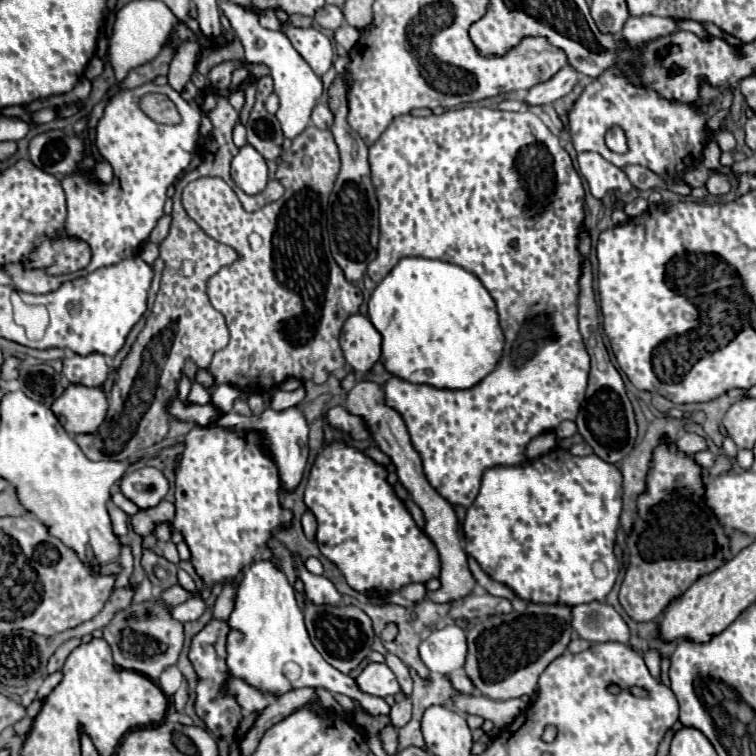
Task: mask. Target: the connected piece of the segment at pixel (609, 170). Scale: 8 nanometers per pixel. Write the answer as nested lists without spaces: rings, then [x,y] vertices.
[[[581,152],[579,168],[595,198],[603,198],[607,192],[629,192],[633,186],[625,172],[611,162],[607,162],[597,152]]]

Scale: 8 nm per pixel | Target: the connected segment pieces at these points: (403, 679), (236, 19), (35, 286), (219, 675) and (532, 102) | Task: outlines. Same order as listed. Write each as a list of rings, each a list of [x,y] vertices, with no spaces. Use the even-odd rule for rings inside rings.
[[[387,654],[387,656],[385,656],[385,662],[387,662],[387,666],[395,672],[397,682],[401,684],[401,690],[407,690],[407,694],[411,694],[413,684],[411,684],[411,676],[409,676],[407,666],[405,666],[405,664],[395,656],[395,654]]]
[[[221,2],[219,8],[229,18],[231,28],[235,30],[237,38],[241,40],[247,62],[257,62],[257,64],[261,62],[271,68],[271,76],[275,80],[275,94],[279,96],[277,120],[281,122],[285,138],[295,138],[297,134],[301,134],[307,128],[311,110],[317,104],[317,98],[323,94],[321,78],[317,78],[317,74],[309,68],[309,64],[301,58],[301,54],[293,48],[293,44],[289,42],[289,38],[283,32],[273,32],[273,30],[261,28],[257,14],[253,10],[231,4],[231,2]]]
[[[149,82],[135,90],[115,92],[103,110],[103,116],[97,122],[97,148],[101,156],[105,156],[105,160],[113,166],[115,172],[113,182],[99,184],[81,172],[61,178],[63,190],[67,194],[65,232],[85,240],[91,246],[93,252],[91,264],[79,272],[65,276],[47,276],[43,270],[27,270],[23,268],[23,264],[5,266],[3,270],[13,278],[15,288],[21,292],[45,294],[57,290],[67,280],[87,276],[97,268],[111,266],[125,258],[135,256],[135,252],[147,242],[147,236],[155,228],[157,220],[163,216],[167,188],[191,162],[199,138],[199,120],[201,120],[199,108],[185,102],[181,94],[167,84],[157,86]],[[149,92],[159,92],[169,96],[177,106],[183,122],[177,126],[165,126],[153,122],[147,114],[143,114],[143,110],[139,108],[139,100],[143,94]]]
[[[211,620],[195,638],[191,644],[191,652],[189,652],[189,660],[199,676],[199,684],[197,684],[197,702],[195,702],[195,710],[197,716],[205,720],[207,728],[211,730],[211,734],[215,738],[227,738],[231,740],[237,724],[241,720],[241,708],[235,702],[233,696],[227,696],[223,692],[225,680],[227,680],[227,664],[225,664],[225,642],[227,642],[227,634],[229,634],[229,626],[227,622],[219,622],[219,620]]]
[[[565,66],[547,82],[541,82],[541,84],[535,84],[533,88],[529,88],[523,102],[529,108],[551,104],[551,102],[563,98],[565,94],[569,94],[575,84],[577,84],[577,72],[569,66]]]

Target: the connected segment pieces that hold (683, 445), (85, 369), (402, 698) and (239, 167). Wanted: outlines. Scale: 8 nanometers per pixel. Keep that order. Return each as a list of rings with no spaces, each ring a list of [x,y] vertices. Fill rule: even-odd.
[[[691,432],[681,434],[681,436],[675,440],[675,446],[677,446],[677,450],[679,450],[679,452],[689,454],[689,456],[691,456],[691,454],[695,454],[695,452],[707,450],[705,440],[703,440],[701,436],[697,436],[697,434],[691,434]]]
[[[87,354],[87,356],[71,356],[63,358],[63,376],[69,382],[85,384],[85,386],[101,386],[107,380],[109,366],[103,354]]]
[[[397,692],[395,704],[391,706],[391,712],[389,712],[389,718],[391,718],[391,722],[395,722],[395,728],[405,726],[411,718],[411,698],[405,696],[403,692]]]
[[[251,144],[241,146],[237,156],[233,158],[231,178],[247,194],[263,192],[267,186],[267,162],[265,162],[265,158]]]

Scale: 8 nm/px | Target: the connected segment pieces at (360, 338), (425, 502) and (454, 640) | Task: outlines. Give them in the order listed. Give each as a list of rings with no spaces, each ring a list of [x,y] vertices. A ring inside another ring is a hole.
[[[351,314],[341,332],[345,362],[355,372],[369,372],[381,354],[381,334],[365,314]]]
[[[349,372],[343,380],[341,380],[341,388],[347,390],[347,410],[351,410],[351,414],[359,414],[365,418],[373,440],[377,442],[377,446],[391,458],[391,462],[397,468],[397,476],[399,482],[405,486],[405,490],[411,494],[413,502],[423,510],[425,516],[425,526],[427,526],[427,536],[433,540],[433,544],[439,550],[441,556],[441,588],[437,592],[431,592],[429,598],[433,602],[455,602],[455,600],[463,600],[465,596],[469,596],[475,588],[475,578],[467,566],[467,554],[463,552],[463,545],[460,535],[457,534],[457,516],[453,506],[427,482],[423,468],[421,468],[421,458],[417,454],[417,450],[413,448],[411,440],[409,440],[409,432],[405,428],[405,422],[401,418],[401,414],[393,408],[389,408],[385,404],[385,392],[381,390],[379,384],[369,382],[369,380],[357,380],[355,372]]]
[[[457,624],[433,630],[421,644],[419,654],[431,672],[451,674],[463,668],[467,656],[465,632]]]

